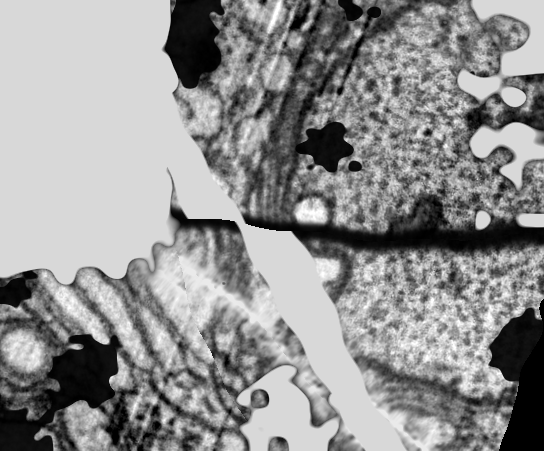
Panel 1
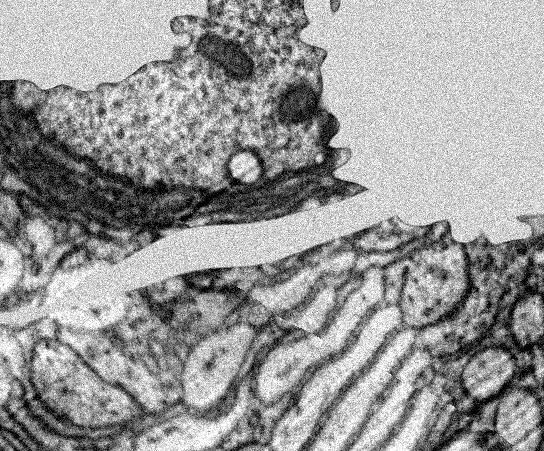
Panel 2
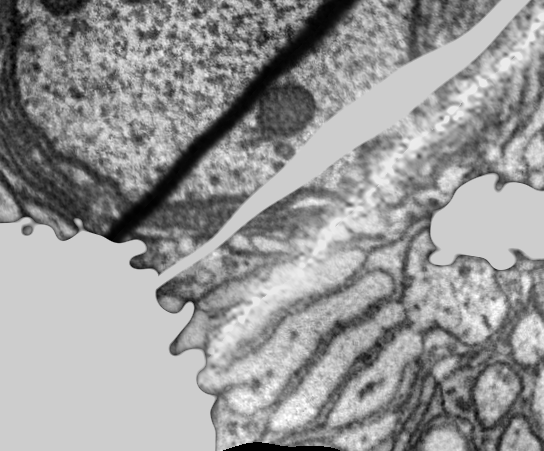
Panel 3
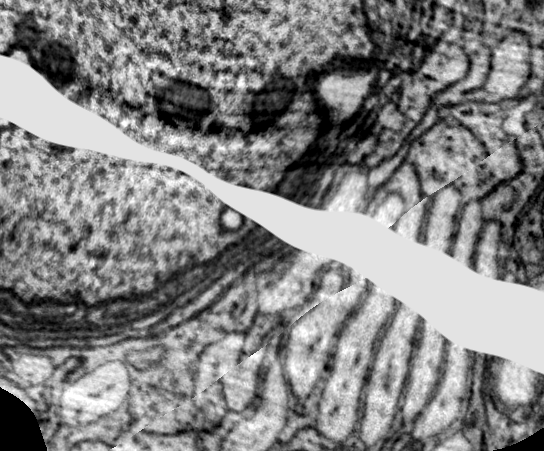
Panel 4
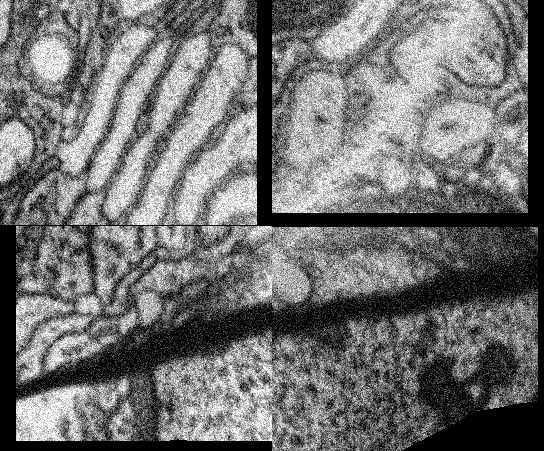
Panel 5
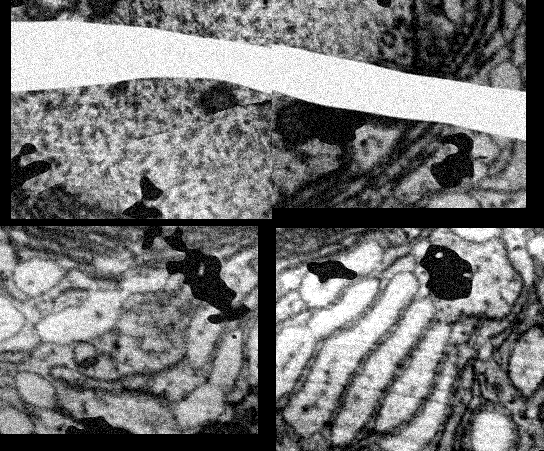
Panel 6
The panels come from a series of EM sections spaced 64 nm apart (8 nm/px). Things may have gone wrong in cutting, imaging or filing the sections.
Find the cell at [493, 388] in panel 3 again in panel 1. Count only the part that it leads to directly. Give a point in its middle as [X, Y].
[87, 428]

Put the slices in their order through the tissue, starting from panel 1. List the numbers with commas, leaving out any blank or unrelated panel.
1, 5, 2, 4, 6, 3

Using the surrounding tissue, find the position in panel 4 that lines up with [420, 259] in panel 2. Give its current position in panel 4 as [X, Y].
[424, 146]

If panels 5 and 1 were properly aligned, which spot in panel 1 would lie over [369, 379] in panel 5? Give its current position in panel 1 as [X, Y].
[477, 201]

